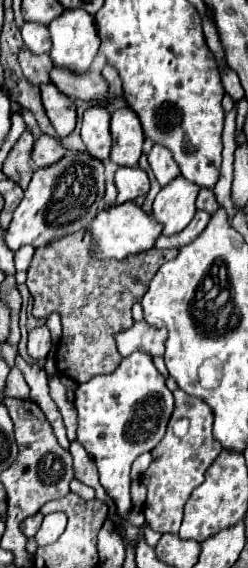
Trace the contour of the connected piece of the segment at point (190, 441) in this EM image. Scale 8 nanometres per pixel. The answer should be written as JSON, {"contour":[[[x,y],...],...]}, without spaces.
{"contour":[[[182,389],[174,393],[174,411],[168,421],[162,441],[150,451],[152,463],[142,475],[142,483],[148,489],[144,503],[144,517],[150,529],[156,533],[178,533],[182,523],[182,507],[190,493],[204,481],[204,473],[214,463],[222,446],[212,437],[212,419],[208,405],[196,397],[190,397]]]}

